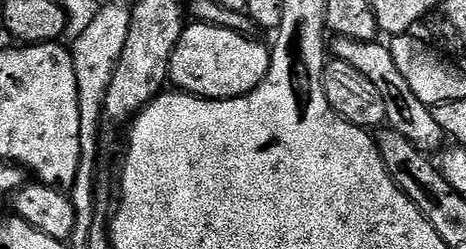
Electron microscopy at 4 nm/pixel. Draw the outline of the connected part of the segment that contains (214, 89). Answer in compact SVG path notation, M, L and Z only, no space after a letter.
M193 21L185 25L168 69L169 83L195 98L241 98L266 80L272 59L269 47L247 38L247 33Z

